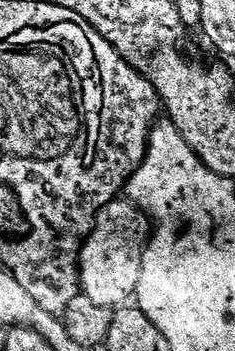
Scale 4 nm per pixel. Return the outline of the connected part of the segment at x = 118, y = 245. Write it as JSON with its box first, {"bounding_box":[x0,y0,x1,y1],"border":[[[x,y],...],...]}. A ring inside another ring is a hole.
{"bounding_box":[78,200,143,308],"border":[[[115,200],[107,204],[98,214],[90,235],[82,246],[82,256],[78,259],[78,271],[82,277],[81,293],[107,308],[127,305],[137,295],[142,271],[143,211],[129,200]]]}

